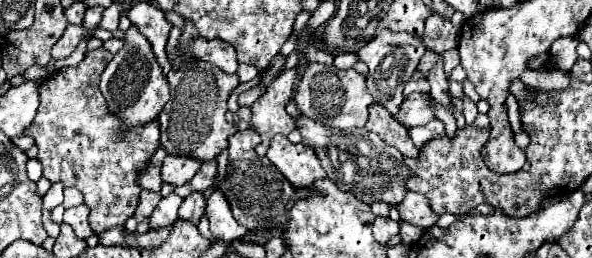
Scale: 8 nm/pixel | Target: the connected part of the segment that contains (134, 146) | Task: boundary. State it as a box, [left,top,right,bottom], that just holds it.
[25,47,159,235]

